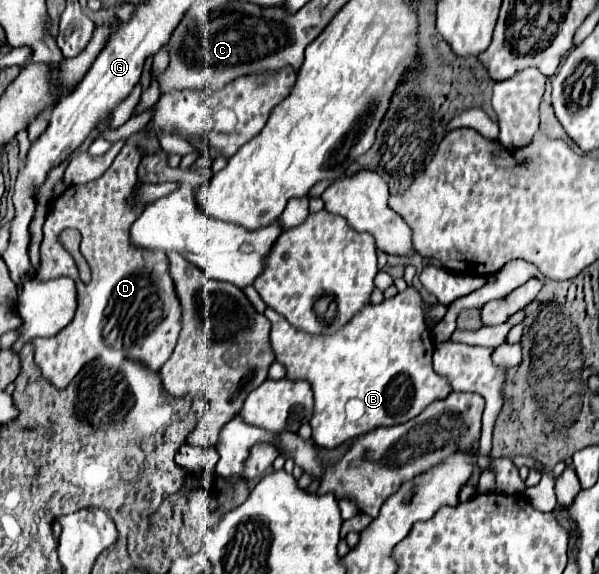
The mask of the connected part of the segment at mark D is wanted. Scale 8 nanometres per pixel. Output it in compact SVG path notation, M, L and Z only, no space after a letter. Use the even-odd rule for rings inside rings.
M126 142L106 174L94 182L68 186L66 192L54 202L44 222L44 242L40 246L42 266L36 274L40 280L70 276L78 286L78 310L74 320L52 338L36 338L34 354L44 378L56 388L66 388L80 368L96 358L96 344L108 338L110 328L120 326L122 344L126 344L126 356L130 360L144 362L152 370L160 370L170 358L180 328L182 308L174 282L168 272L168 258L162 250L144 250L130 242L130 226L144 210L144 204L134 204L134 192L140 188L136 168L142 160L142 152L136 144ZM74 228L82 234L80 252L92 268L92 282L80 282L78 268L70 252L58 242L62 230Z

